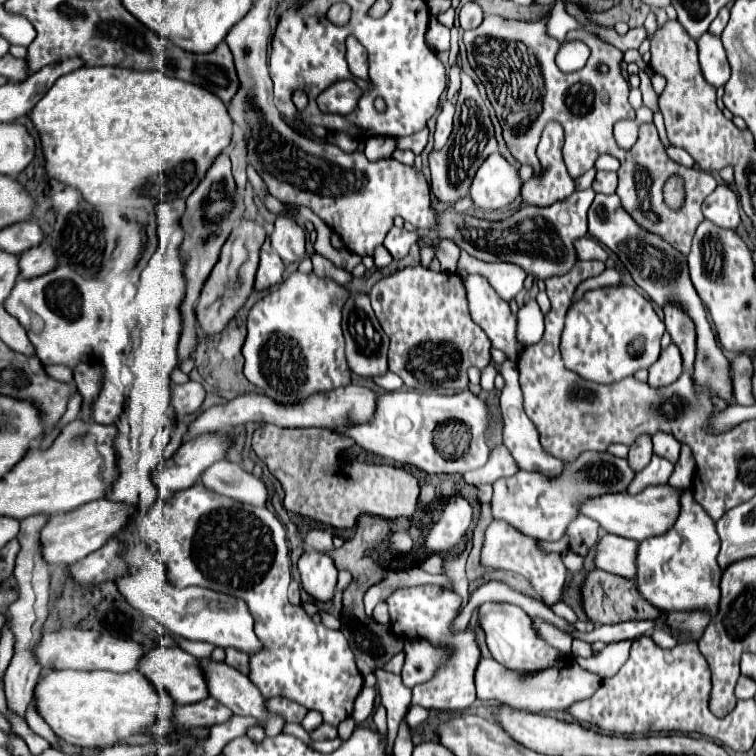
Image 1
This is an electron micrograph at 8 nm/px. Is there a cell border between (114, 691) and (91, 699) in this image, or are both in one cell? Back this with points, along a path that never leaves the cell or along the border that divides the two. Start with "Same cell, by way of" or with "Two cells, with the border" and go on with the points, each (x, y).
Same cell, by way of (109, 685)

